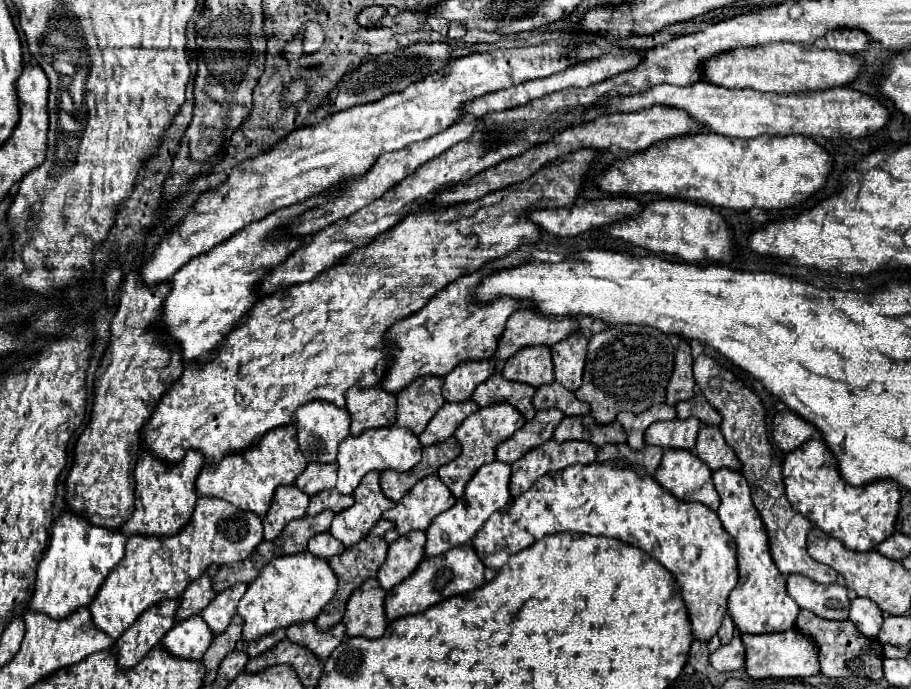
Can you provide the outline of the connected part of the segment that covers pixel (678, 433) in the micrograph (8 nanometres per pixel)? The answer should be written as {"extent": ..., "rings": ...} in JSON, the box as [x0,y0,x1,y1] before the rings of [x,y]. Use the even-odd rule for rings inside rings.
{"extent":[646,418,700,450],"rings":[[[686,418],[686,420],[670,420],[670,422],[658,422],[652,424],[646,430],[646,444],[660,446],[664,450],[670,448],[684,448],[684,450],[694,450],[696,446],[696,434],[700,430],[700,420],[696,418]]]}

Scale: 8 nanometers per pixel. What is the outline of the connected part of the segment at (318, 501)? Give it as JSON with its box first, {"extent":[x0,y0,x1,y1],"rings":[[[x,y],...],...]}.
{"extent":[308,490,354,516],"rings":[[[328,490],[328,492],[320,492],[316,496],[310,498],[310,506],[308,506],[308,514],[316,516],[324,510],[332,510],[334,514],[350,508],[354,504],[352,496],[340,496],[336,490]]]}

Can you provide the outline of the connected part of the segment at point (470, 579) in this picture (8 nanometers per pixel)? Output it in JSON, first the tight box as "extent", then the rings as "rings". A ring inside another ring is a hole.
{"extent":[384,544,484,622],"rings":[[[470,544],[456,546],[454,550],[448,550],[442,556],[424,558],[420,562],[420,566],[412,572],[412,576],[408,576],[404,582],[396,584],[396,588],[392,588],[386,594],[386,602],[384,602],[386,616],[392,622],[392,620],[404,618],[408,614],[418,614],[418,612],[424,612],[426,608],[438,604],[446,598],[472,592],[480,586],[484,586],[484,564],[482,564],[482,560],[478,558],[476,550]]]}

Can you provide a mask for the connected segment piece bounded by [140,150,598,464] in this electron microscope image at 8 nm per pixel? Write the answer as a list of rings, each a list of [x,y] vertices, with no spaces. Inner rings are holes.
[[[576,150],[576,152],[570,152],[566,154],[566,160],[564,158],[558,158],[546,166],[540,168],[540,172],[534,172],[530,180],[524,180],[522,184],[514,184],[514,186],[508,186],[504,190],[496,190],[492,194],[486,194],[474,202],[464,202],[464,204],[454,204],[454,206],[448,206],[448,208],[436,208],[436,210],[418,210],[418,212],[412,212],[408,214],[402,222],[398,222],[394,228],[382,232],[380,236],[376,236],[372,242],[368,242],[366,246],[360,246],[360,248],[354,248],[342,262],[326,268],[324,272],[320,272],[314,280],[310,282],[304,282],[304,284],[294,284],[290,288],[284,288],[280,292],[274,292],[274,294],[268,294],[268,296],[262,296],[246,316],[242,316],[242,320],[238,320],[238,326],[234,326],[226,336],[224,340],[212,350],[212,356],[204,362],[188,362],[184,366],[184,372],[182,376],[172,384],[172,388],[168,392],[164,392],[160,404],[156,406],[152,418],[144,424],[140,436],[144,440],[144,446],[148,448],[148,452],[152,452],[154,458],[162,460],[162,462],[168,462],[168,464],[178,464],[182,462],[182,458],[186,456],[188,450],[196,450],[204,456],[204,460],[208,464],[216,464],[220,460],[224,460],[224,456],[228,454],[236,454],[236,452],[244,452],[248,450],[250,446],[254,446],[268,430],[276,428],[276,426],[286,426],[286,424],[294,424],[294,414],[300,406],[304,404],[310,404],[314,400],[324,400],[324,402],[330,402],[330,404],[336,404],[338,408],[344,408],[346,404],[346,392],[348,388],[352,386],[376,386],[384,372],[386,372],[386,352],[384,352],[384,332],[392,326],[392,322],[398,322],[414,312],[418,312],[420,308],[424,308],[424,304],[428,304],[428,300],[440,292],[446,284],[450,284],[452,280],[460,278],[460,276],[468,276],[476,270],[480,270],[488,260],[492,258],[504,258],[506,254],[510,254],[514,248],[518,246],[524,246],[524,244],[534,244],[540,236],[540,228],[536,224],[532,224],[528,220],[528,212],[536,210],[536,208],[560,208],[560,206],[572,206],[574,204],[574,198],[576,194],[580,192],[580,184],[582,184],[582,178],[586,174],[586,170],[590,168],[592,160],[598,156],[596,150]]]

